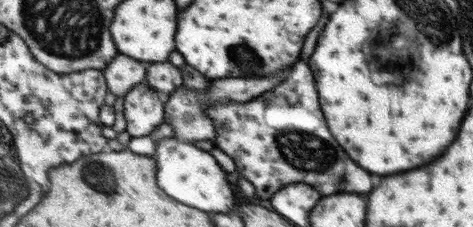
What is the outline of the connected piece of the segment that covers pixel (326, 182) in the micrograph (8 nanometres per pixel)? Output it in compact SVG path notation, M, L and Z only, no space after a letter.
M297 61L293 69L287 73L287 77L279 81L277 89L260 95L261 99L253 99L249 103L206 101L206 112L216 123L217 147L233 159L239 175L257 187L257 195L263 199L271 199L279 188L289 184L315 185L313 188L322 196L333 195L339 191L349 191L349 193L371 191L373 187L371 175L361 167L357 167L327 131L319 103L317 103L315 85L313 85L309 67Z

